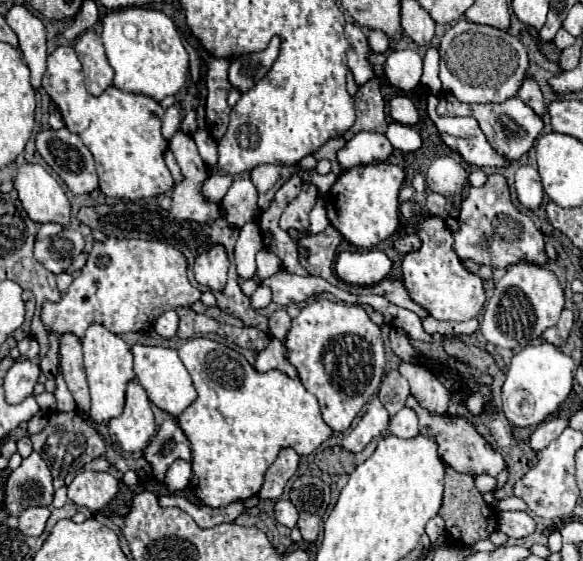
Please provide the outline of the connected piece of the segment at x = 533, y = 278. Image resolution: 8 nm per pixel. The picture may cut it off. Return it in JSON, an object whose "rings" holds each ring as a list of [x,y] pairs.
{"rings":[[[518,262],[506,268],[506,274],[496,282],[492,298],[486,302],[482,318],[484,338],[498,348],[524,348],[538,340],[542,332],[554,326],[564,308],[564,290],[554,272],[540,264]]]}

